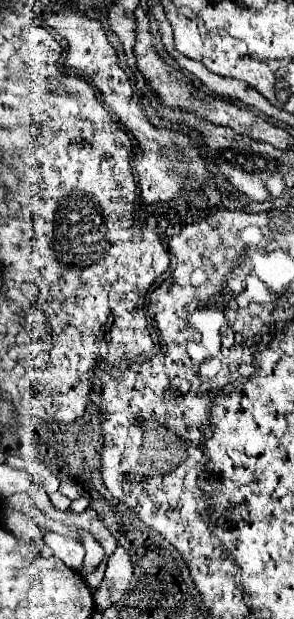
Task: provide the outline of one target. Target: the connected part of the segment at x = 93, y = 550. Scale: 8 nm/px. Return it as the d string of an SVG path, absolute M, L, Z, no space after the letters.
M73 528L79 536L81 536L81 544L85 548L85 562L83 562L83 570L81 572L89 572L95 570L103 560L105 560L105 550L103 546L93 538L93 534L89 534L83 528Z

